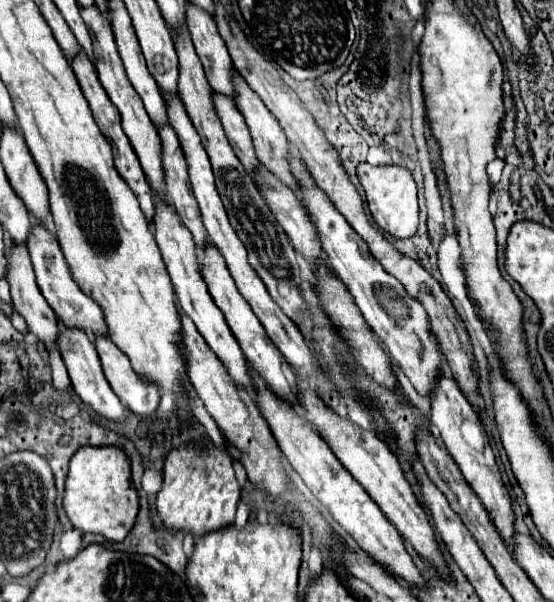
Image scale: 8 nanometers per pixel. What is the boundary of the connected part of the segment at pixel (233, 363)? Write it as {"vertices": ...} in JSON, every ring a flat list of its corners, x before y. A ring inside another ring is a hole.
{"vertices":[[155,198,155,240,159,244,163,262,167,266,169,276,171,276,179,308,195,322,197,330,201,332,205,342,211,346,211,350,215,350,219,360,227,366,229,374,241,384,251,382,249,364,247,364,247,360,245,360,235,336,231,334,221,310,215,306,215,302,213,302,213,298,211,298,211,294,209,294,209,290,207,290,207,286,203,282,203,276,201,276,201,270,199,270,197,246,195,246,195,242,191,238,191,232,179,222,179,216,175,214,175,208,167,210,167,206,163,206,163,202,159,202,159,198]]}

